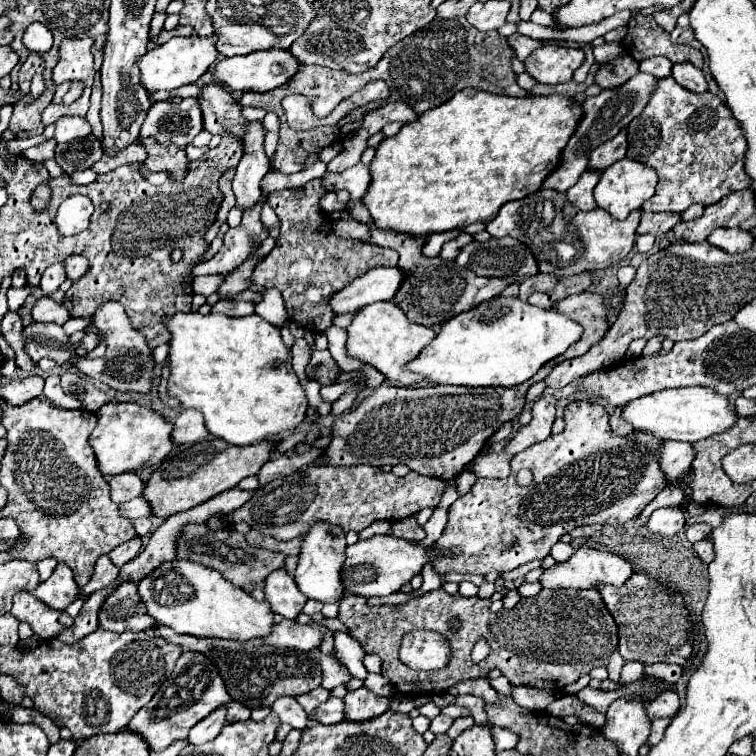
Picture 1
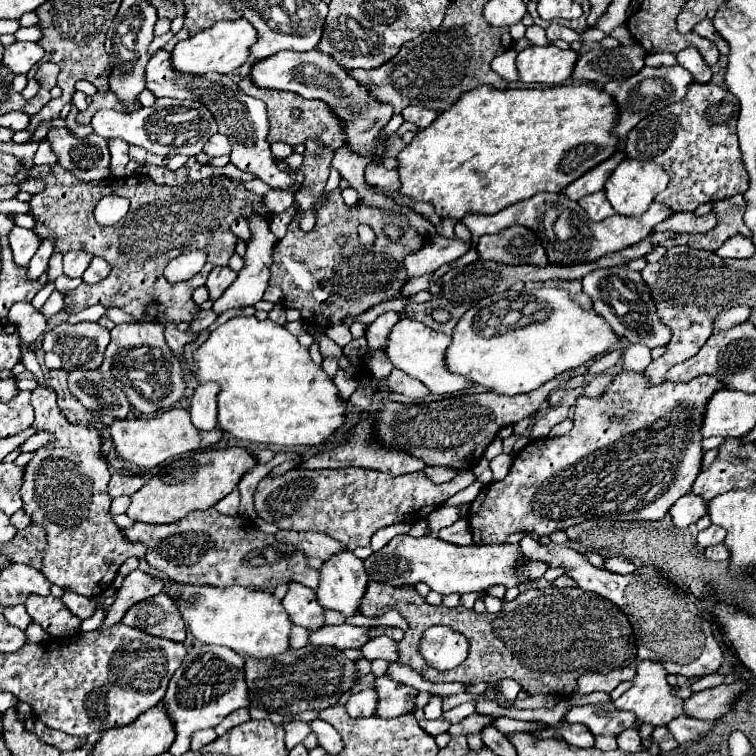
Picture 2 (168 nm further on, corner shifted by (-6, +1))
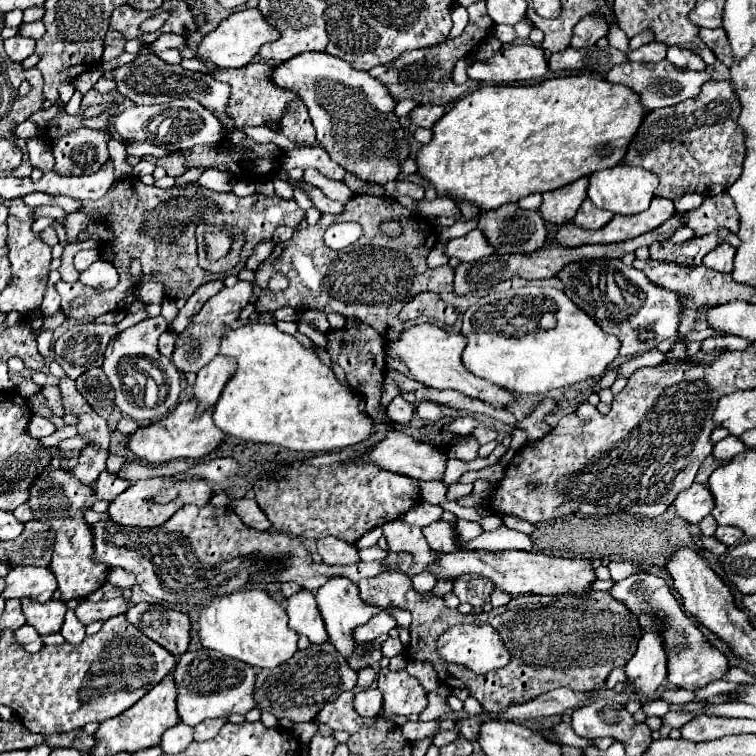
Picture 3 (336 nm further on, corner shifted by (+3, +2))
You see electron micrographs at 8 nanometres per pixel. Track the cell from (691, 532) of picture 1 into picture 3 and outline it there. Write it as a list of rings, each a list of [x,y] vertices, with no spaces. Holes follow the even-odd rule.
[[[718,526],[718,530],[716,530],[714,538],[716,538],[716,540],[720,540],[722,544],[726,544],[726,546],[730,548],[730,546],[734,546],[734,544],[738,544],[738,542],[740,542],[742,534],[738,532],[738,528],[732,528],[732,526]]]

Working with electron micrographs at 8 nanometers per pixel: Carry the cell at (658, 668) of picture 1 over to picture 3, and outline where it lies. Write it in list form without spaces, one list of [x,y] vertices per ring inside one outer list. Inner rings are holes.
[[[666,688],[666,690],[662,690],[660,696],[662,696],[664,700],[678,702],[678,704],[682,704],[682,702],[690,702],[690,700],[696,700],[696,696],[694,696],[692,692],[688,692],[688,690],[684,690],[684,688]]]

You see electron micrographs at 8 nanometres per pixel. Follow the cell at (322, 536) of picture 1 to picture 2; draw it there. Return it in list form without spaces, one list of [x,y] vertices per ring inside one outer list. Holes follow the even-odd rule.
[[[337,553],[321,567],[321,585],[317,589],[317,601],[325,609],[343,613],[345,617],[357,615],[361,597],[367,587],[367,571],[363,561],[353,553]]]

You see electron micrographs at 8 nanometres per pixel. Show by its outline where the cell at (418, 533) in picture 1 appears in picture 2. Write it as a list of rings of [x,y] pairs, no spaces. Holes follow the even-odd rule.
[[[440,506],[428,517],[428,523],[431,528],[431,535],[436,536],[437,533],[445,527],[455,523],[459,519],[457,507]]]

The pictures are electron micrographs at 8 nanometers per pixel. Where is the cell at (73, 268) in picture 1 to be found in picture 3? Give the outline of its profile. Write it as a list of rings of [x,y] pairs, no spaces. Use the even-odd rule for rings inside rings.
[[[100,258],[94,264],[90,264],[84,272],[80,272],[78,280],[86,286],[92,286],[92,288],[102,286],[106,290],[106,288],[114,288],[118,284],[118,272],[112,262]]]

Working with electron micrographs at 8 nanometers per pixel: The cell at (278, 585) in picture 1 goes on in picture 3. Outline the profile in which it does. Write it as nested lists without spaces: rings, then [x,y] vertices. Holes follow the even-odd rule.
[[[300,590],[294,596],[286,598],[286,614],[290,618],[290,628],[298,634],[304,634],[310,638],[312,644],[320,644],[328,638],[324,620],[318,612],[314,594],[308,590]]]

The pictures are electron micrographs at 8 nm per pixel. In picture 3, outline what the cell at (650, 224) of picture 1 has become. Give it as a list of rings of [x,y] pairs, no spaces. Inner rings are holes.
[[[726,192],[710,196],[702,202],[700,208],[676,216],[684,216],[684,224],[692,228],[696,236],[710,234],[718,228],[728,228],[730,232],[738,232],[738,212],[734,208],[732,198]]]

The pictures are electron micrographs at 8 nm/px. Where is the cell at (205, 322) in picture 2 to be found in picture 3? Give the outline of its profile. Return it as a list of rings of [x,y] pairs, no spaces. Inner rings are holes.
[[[166,330],[162,336],[160,336],[160,340],[158,340],[158,350],[160,350],[160,354],[162,356],[172,356],[172,352],[174,352],[174,346],[176,346],[176,332],[172,332],[172,330]]]

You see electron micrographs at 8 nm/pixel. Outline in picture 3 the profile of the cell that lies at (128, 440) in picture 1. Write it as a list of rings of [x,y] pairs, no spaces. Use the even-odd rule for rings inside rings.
[[[190,400],[190,402],[180,402],[162,420],[150,424],[150,426],[138,428],[134,434],[128,436],[126,444],[128,444],[128,450],[138,460],[148,462],[148,464],[162,464],[162,462],[170,462],[176,458],[198,460],[202,456],[208,456],[212,450],[216,450],[224,440],[226,440],[226,434],[220,432],[220,428],[216,428],[216,424],[212,422],[212,408],[198,414],[196,402]]]

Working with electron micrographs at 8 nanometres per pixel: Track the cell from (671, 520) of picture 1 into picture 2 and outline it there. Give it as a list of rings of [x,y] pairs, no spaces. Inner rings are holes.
[[[687,493],[673,503],[669,515],[673,517],[673,525],[689,527],[691,523],[697,523],[703,515],[707,515],[707,503],[699,495]]]

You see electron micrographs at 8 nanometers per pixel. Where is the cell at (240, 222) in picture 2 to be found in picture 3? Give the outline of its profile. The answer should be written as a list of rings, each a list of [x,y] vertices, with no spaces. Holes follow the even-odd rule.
[[[272,239],[265,240],[255,246],[255,248],[253,249],[254,253],[252,253],[252,256],[249,257],[246,263],[246,267],[248,269],[256,270],[256,268],[258,268],[258,266],[260,266],[260,264],[264,262],[266,258],[268,258],[268,256],[270,256],[272,249],[276,245],[274,241],[272,245],[272,241]]]

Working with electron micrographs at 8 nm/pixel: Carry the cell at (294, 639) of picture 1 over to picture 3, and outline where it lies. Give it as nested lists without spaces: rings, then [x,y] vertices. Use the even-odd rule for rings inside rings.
[[[380,612],[372,620],[368,620],[368,624],[362,624],[360,628],[356,628],[352,638],[356,638],[358,644],[364,644],[368,640],[378,638],[380,634],[388,634],[394,626],[396,626],[396,620],[388,612]]]

